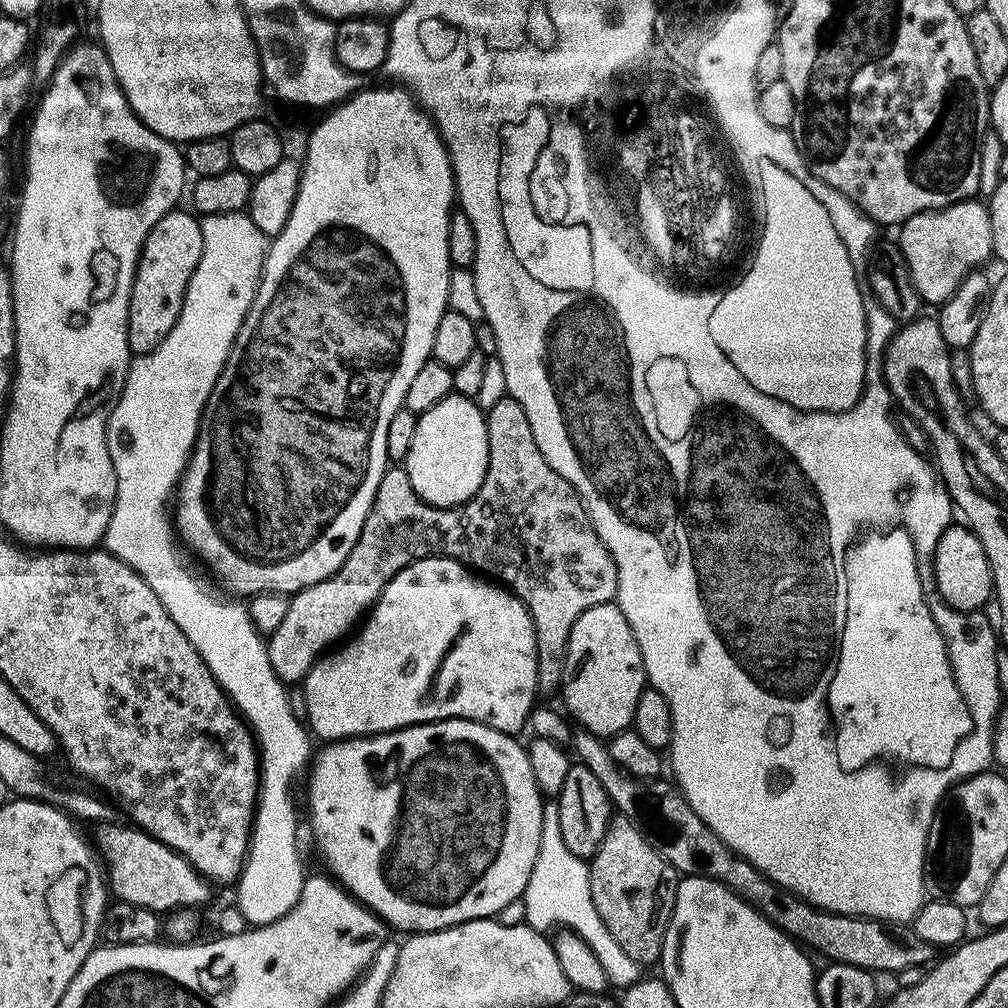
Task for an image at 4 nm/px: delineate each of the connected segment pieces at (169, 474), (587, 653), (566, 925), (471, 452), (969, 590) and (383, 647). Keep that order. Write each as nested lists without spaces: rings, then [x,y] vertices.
[[[247,211],[203,217],[200,229],[204,243],[202,258],[188,283],[180,317],[154,351],[137,355],[133,359],[122,394],[108,419],[108,449],[116,475],[116,505],[108,529],[104,531],[102,544],[112,555],[129,564],[148,583],[150,590],[158,594],[158,602],[162,602],[170,618],[178,622],[182,634],[186,634],[194,650],[198,650],[206,666],[216,675],[216,681],[228,693],[228,699],[235,704],[237,712],[247,720],[255,735],[260,753],[260,798],[256,803],[256,818],[252,822],[248,858],[244,861],[244,869],[240,871],[239,881],[234,888],[234,904],[240,908],[248,926],[259,926],[281,920],[296,907],[304,889],[306,871],[300,861],[300,848],[296,845],[296,804],[292,801],[292,783],[300,775],[305,775],[314,756],[314,747],[308,741],[309,733],[305,725],[296,717],[289,689],[278,678],[278,674],[274,674],[274,666],[270,666],[265,637],[254,626],[247,607],[239,599],[211,592],[200,581],[199,574],[192,572],[191,566],[184,561],[180,553],[181,545],[174,539],[170,501],[184,474],[184,467],[188,465],[188,458],[192,455],[196,435],[200,433],[204,407],[216,388],[217,378],[229,363],[232,344],[256,297],[256,287],[260,284],[264,257],[270,243],[269,237],[264,236],[258,226],[254,226]]]
[[[608,601],[579,616],[568,639],[560,694],[585,731],[601,738],[627,731],[646,681],[641,648],[619,605]]]
[[[555,802],[545,803],[544,806],[544,813],[542,814],[542,838],[540,839],[538,858],[534,862],[534,870],[528,879],[528,885],[522,897],[522,904],[517,902],[510,906],[504,906],[497,913],[496,919],[500,924],[506,926],[520,925],[525,920],[528,927],[535,928],[536,931],[543,933],[547,933],[549,931],[548,928],[554,928],[553,930],[561,928],[576,932],[577,935],[593,948],[598,962],[602,964],[604,971],[608,975],[609,985],[616,986],[617,984],[617,989],[623,990],[641,979],[641,965],[636,964],[634,958],[630,958],[630,954],[626,954],[626,950],[622,950],[622,946],[618,946],[618,942],[614,942],[614,934],[610,934],[610,930],[606,930],[606,922],[602,922],[602,918],[598,918],[598,910],[594,910],[594,898],[590,898],[588,864],[583,860],[579,860],[574,854],[570,854],[569,847],[562,840],[562,830],[558,830],[558,806]]]
[[[455,394],[442,398],[442,402],[438,402],[436,406],[430,410],[419,413],[418,416],[418,430],[414,430],[414,442],[408,451],[408,459],[406,467],[408,469],[408,477],[414,486],[414,490],[422,497],[428,504],[436,504],[440,508],[450,508],[453,504],[464,504],[471,496],[477,492],[482,486],[484,475],[486,474],[486,466],[488,465],[488,421],[485,413],[482,411],[479,403],[475,399],[467,396],[457,396]]]
[[[953,522],[948,525],[942,538],[938,538],[938,546],[933,554],[932,575],[936,580],[937,590],[942,599],[959,612],[979,612],[994,596],[992,571],[986,558],[986,550],[982,550],[982,542],[972,533],[971,528],[963,523]]]
[[[427,556],[414,561],[398,574],[394,574],[394,578],[384,587],[380,599],[372,605],[366,619],[359,625],[355,635],[347,642],[341,643],[335,650],[321,655],[316,663],[312,665],[312,669],[302,681],[302,689],[306,696],[306,707],[309,711],[306,724],[313,733],[316,731],[321,736],[321,741],[324,742],[351,740],[353,736],[376,736],[379,732],[393,732],[399,728],[408,728],[411,724],[430,724],[437,720],[454,719],[476,720],[480,724],[490,726],[499,732],[520,734],[516,732],[526,728],[534,705],[537,703],[535,701],[536,696],[538,697],[537,674],[536,631],[534,630],[532,615],[528,613],[527,606],[516,596],[513,596],[507,588],[485,578],[483,575],[477,574],[466,564],[461,564],[458,560],[452,560],[449,556]]]

